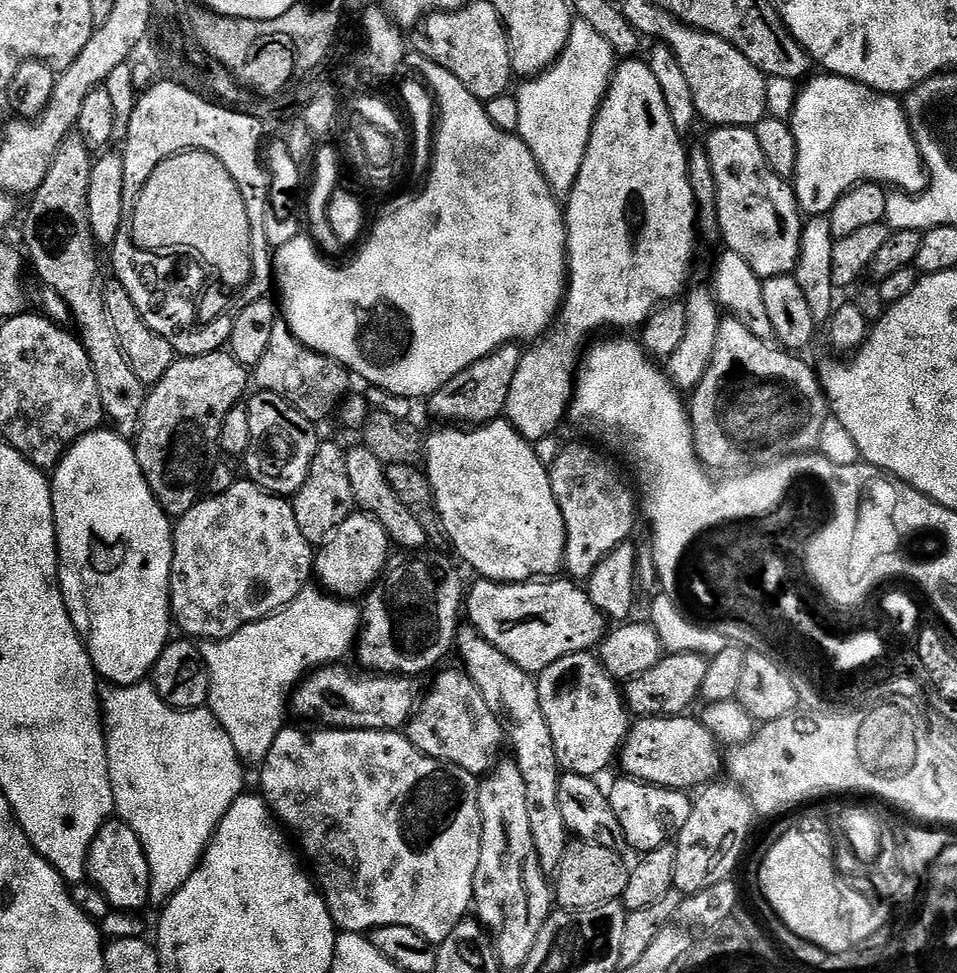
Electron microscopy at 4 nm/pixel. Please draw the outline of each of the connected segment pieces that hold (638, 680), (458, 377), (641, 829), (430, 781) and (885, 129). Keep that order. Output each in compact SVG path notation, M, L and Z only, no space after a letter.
M685 652L661 656L654 666L650 666L650 670L623 681L622 695L629 713L636 718L685 715L689 711L688 707L700 696L708 662L709 657Z
M513 342L504 344L498 350L494 350L486 358L474 362L462 374L454 374L446 386L442 386L434 395L427 397L428 408L437 416L452 426L479 426L481 424L491 424L492 421L501 419L505 415L508 399L510 398L510 382L514 382L514 374L518 374L518 362L522 362L524 352L519 343Z
M619 779L607 789L607 793L614 815L622 825L625 845L629 849L632 847L636 854L643 854L673 843L690 818L693 797L678 788L659 788L657 784L644 784L641 780Z
M286 726L274 738L274 746L270 746L270 754L264 761L260 772L259 791L264 801L272 809L273 816L291 835L296 835L295 843L300 843L299 851L312 863L315 883L323 896L326 906L332 915L332 921L340 932L371 933L373 928L382 926L410 926L410 930L418 930L422 938L439 946L454 926L469 915L473 907L474 870L478 870L480 851L482 850L482 818L478 806L478 790L480 780L474 774L462 770L462 766L447 764L441 760L422 754L409 742L407 735L394 732L346 732L338 728L328 728L324 732L303 732L300 728Z
M813 75L797 91L790 117L794 142L798 144L794 187L801 213L827 216L846 190L867 180L909 194L925 192L928 170L905 105L900 105L895 95L876 92L853 80L819 75Z

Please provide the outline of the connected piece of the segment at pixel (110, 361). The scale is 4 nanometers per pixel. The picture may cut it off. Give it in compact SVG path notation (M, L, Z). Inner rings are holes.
M70 134L68 135L62 143L58 146L56 153L54 154L52 161L50 162L50 168L46 170L46 178L42 178L42 186L38 186L38 190L36 192L33 192L30 197L30 203L32 205L28 208L28 213L24 216L24 248L23 251L26 253L28 251L28 256L30 259L32 259L32 264L34 267L36 267L36 272L38 275L40 275L40 280L45 285L43 286L45 289L51 290L53 292L56 292L59 294L59 296L62 298L62 302L66 302L68 304L68 311L70 313L70 320L71 323L74 325L76 323L75 331L78 333L79 338L81 342L84 344L84 349L86 350L86 354L90 358L90 366L92 367L92 379L94 383L98 386L98 398L102 398L102 406L104 407L104 414L107 420L107 423L111 425L111 427L114 429L114 431L119 434L119 436L125 437L125 438L132 438L135 437L136 433L140 430L140 423L142 422L142 414L144 413L144 403L146 402L146 398L148 397L148 392L146 391L146 386L142 382L138 382L138 378L134 374L134 370L130 370L130 362L126 362L126 354L122 354L122 346L118 342L118 334L116 333L116 328L114 326L110 326L110 314L106 314L106 302L104 301L104 289L102 287L102 279L100 280L100 260L98 257L96 257L96 251L98 251L98 245L96 242L96 239L92 237L92 231L90 230L90 218L88 217L88 191L90 190L90 174L92 173L92 165L94 163L94 156L93 153L89 152L87 146L84 145L82 141L80 141L79 135L76 134Z

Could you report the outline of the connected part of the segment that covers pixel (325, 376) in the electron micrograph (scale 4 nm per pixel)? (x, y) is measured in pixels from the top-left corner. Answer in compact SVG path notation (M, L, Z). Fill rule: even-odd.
M282 318L277 319L270 334L262 362L254 365L254 384L259 391L278 394L278 398L290 402L298 414L313 422L326 419L332 411L335 413L341 407L350 392L348 380L348 369L343 368L337 360L310 350Z

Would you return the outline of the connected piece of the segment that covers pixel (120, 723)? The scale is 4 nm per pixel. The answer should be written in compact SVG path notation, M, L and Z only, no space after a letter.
M151 683L104 686L99 689L104 731L108 738L110 782L116 803L115 815L142 842L146 862L150 866L149 901L153 905L167 904L199 866L212 835L218 830L230 806L245 791L244 771L240 755L230 742L230 734L222 730L218 718L207 707L193 712L171 708Z

